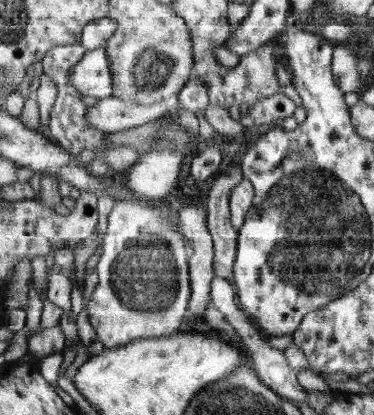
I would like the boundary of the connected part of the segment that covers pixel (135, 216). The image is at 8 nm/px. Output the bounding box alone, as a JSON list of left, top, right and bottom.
[85,201,193,348]

